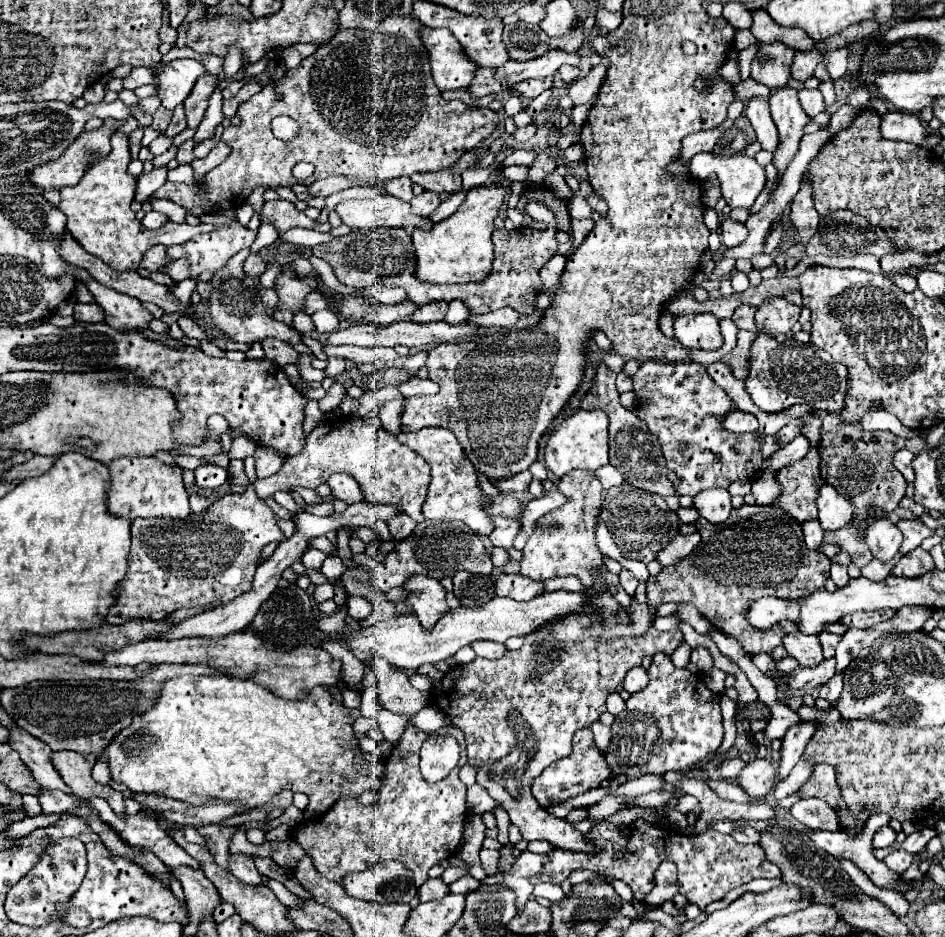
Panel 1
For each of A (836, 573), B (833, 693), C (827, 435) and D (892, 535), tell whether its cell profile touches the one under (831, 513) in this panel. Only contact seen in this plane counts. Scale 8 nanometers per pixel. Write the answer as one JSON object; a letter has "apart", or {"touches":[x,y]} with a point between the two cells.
{"A":"apart","B":"apart","C":{"touches":[843,495]},"D":"apart"}

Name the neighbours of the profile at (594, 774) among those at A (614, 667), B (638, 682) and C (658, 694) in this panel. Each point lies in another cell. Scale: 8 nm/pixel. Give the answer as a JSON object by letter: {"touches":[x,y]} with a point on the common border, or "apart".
{"A":{"touches":[550,765]},"B":"apart","C":{"touches":[607,765]}}

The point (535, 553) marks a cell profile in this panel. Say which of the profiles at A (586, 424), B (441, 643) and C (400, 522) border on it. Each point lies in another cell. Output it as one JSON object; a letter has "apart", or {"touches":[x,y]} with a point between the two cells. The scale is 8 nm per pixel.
{"A":{"touches":[574,470]},"B":{"touches":[585,599]},"C":"apart"}

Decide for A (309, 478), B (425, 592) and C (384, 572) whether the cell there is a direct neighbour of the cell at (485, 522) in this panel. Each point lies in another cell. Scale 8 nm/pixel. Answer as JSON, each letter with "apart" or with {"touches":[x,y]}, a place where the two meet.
{"A":{"touches":[428,468]},"B":"apart","C":{"touches":[458,520]}}

